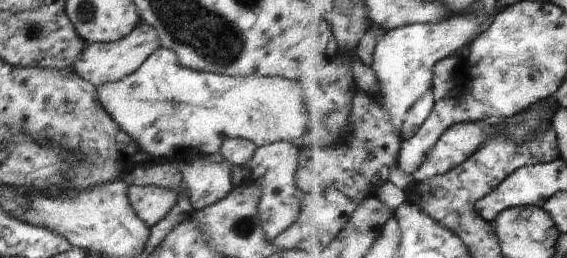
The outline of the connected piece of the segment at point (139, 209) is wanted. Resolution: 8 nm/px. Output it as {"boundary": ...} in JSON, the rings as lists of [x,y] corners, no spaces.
{"boundary":[[[183,181],[180,182],[178,190],[166,190],[166,188],[158,188],[158,186],[128,185],[126,196],[134,209],[134,214],[148,228],[152,228],[174,208],[178,194],[182,194],[182,192],[187,194]]]}

